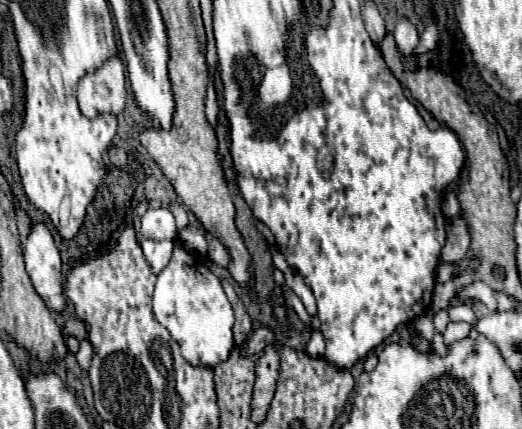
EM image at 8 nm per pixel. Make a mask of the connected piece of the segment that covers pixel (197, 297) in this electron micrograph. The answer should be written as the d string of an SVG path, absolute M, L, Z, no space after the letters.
M177 241L177 245L173 247L173 257L169 261L169 265L157 275L157 283L155 283L155 293L153 293L153 311L155 317L161 325L165 325L169 329L169 333L175 337L175 341L181 345L181 355L191 363L191 365L207 365L207 367L215 367L217 363L225 361L229 357L229 351L233 349L233 309L231 303L227 301L227 295L221 287L221 281L217 275L213 275L205 265L201 263L193 263L195 259L181 247L181 243Z

